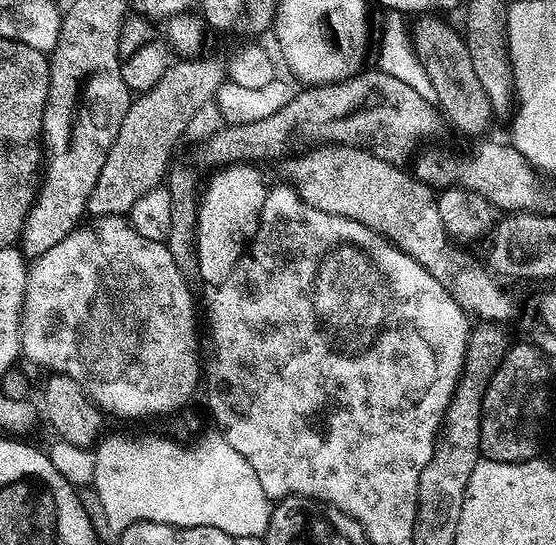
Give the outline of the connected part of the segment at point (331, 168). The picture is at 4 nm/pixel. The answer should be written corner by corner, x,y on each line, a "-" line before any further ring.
335,144
312,150
304,161
303,180
298,180
297,186
300,195
307,203
321,209
322,212
360,221
361,225
386,237
407,256
413,257
427,273
432,274
455,302
461,305
468,316
501,323
514,315
515,305
510,295
497,283
499,281
496,276
482,263
480,258
475,259
469,252
463,250
466,248
448,236
443,220
441,220
436,192
415,178
414,174
405,173
402,166
387,162
367,150
359,147
339,147

